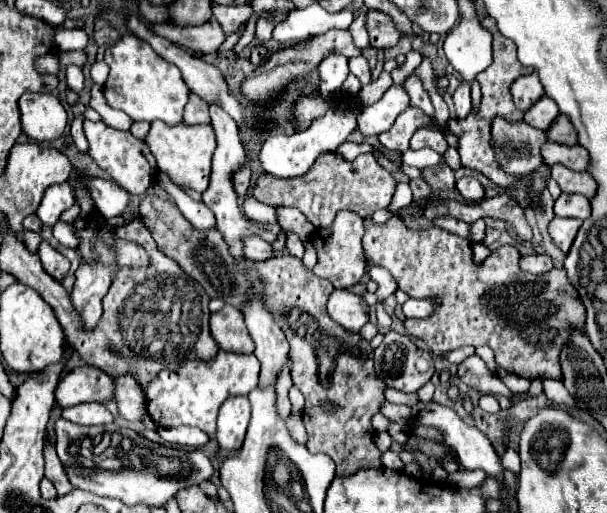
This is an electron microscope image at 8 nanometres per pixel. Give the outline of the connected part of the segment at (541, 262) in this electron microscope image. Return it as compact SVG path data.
M534 252L534 254L522 256L520 268L530 272L530 274L544 274L544 272L550 272L554 268L554 262L552 262L552 258L548 254Z

